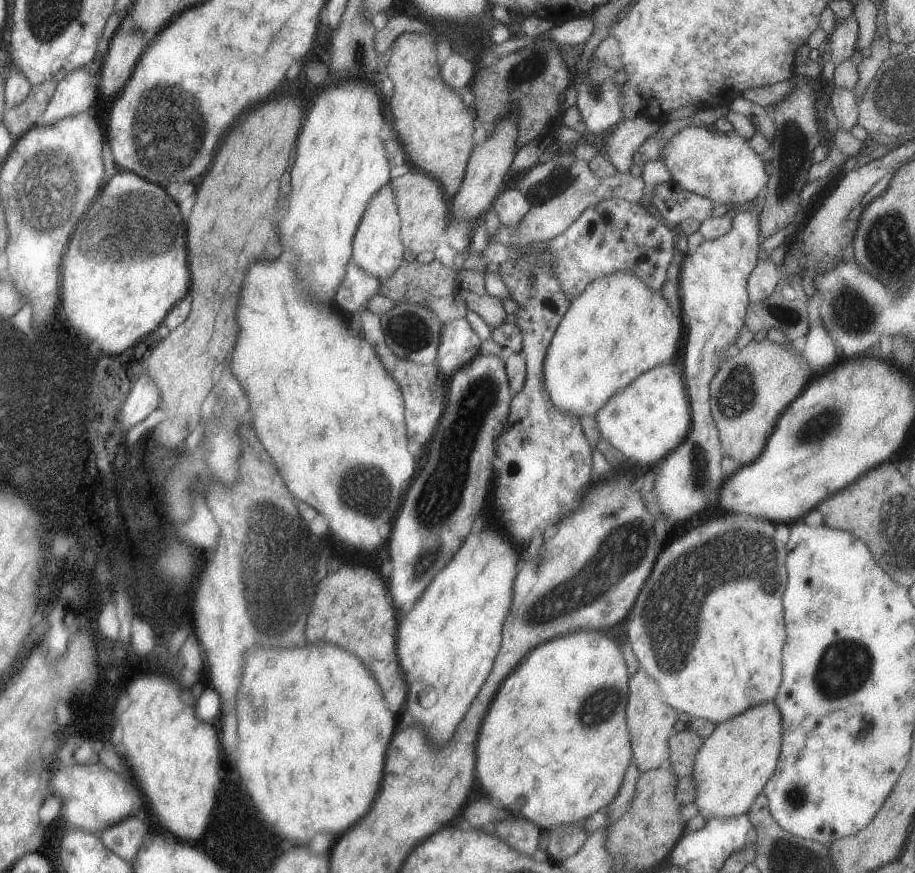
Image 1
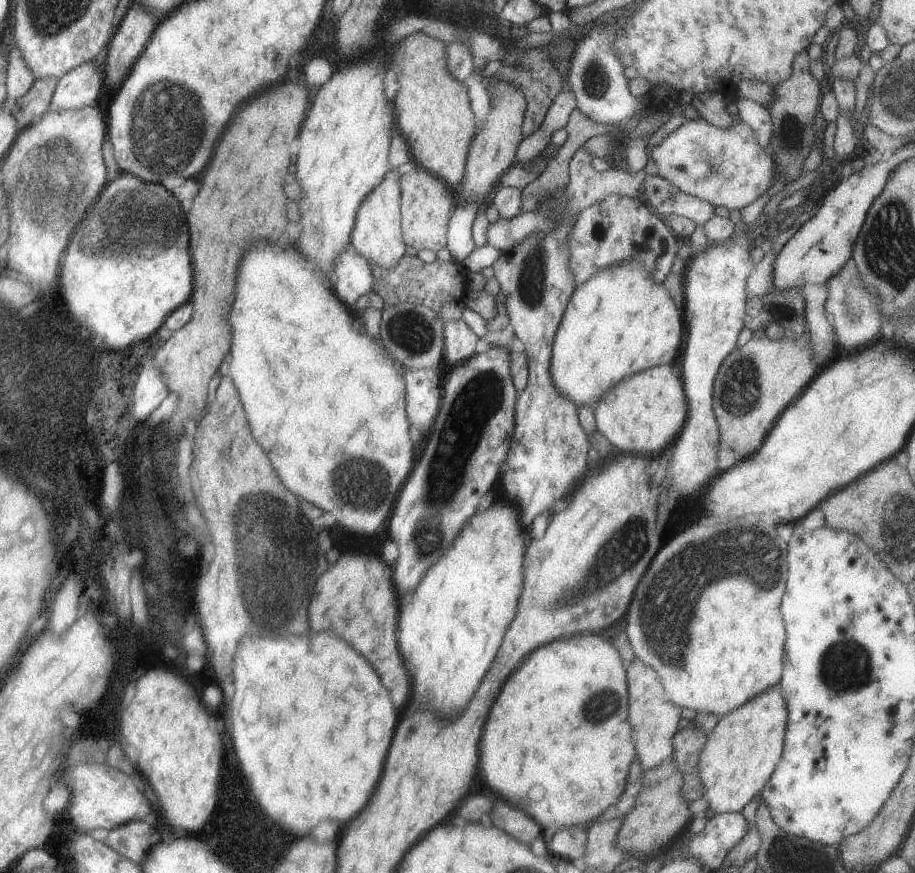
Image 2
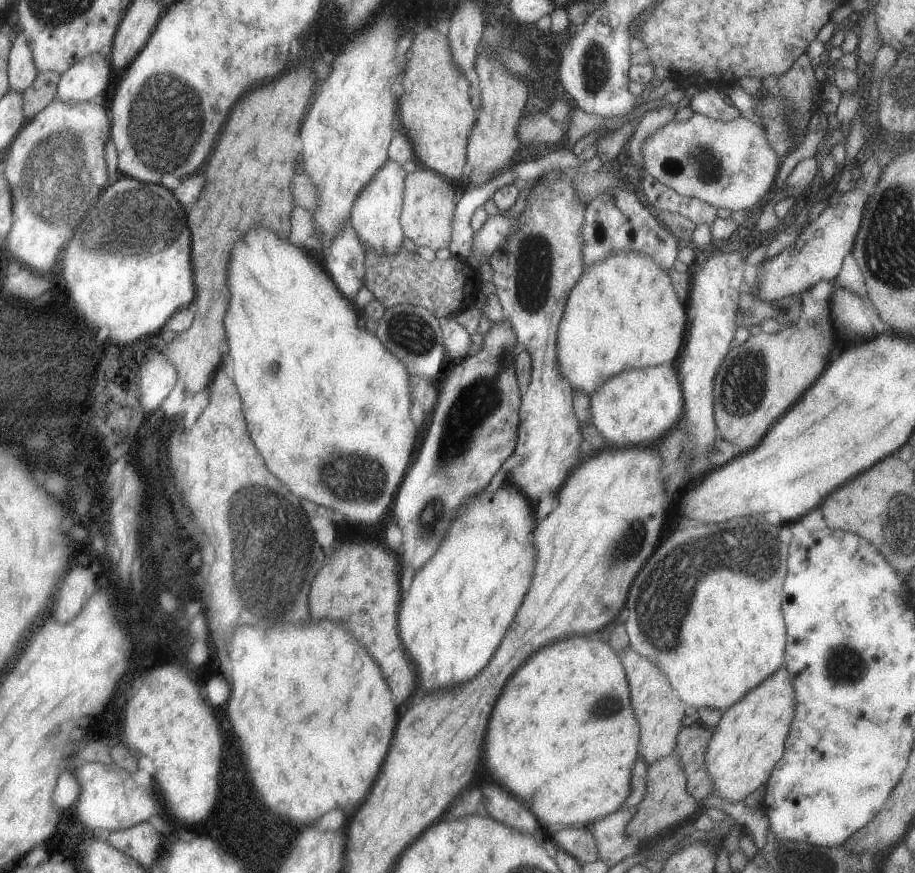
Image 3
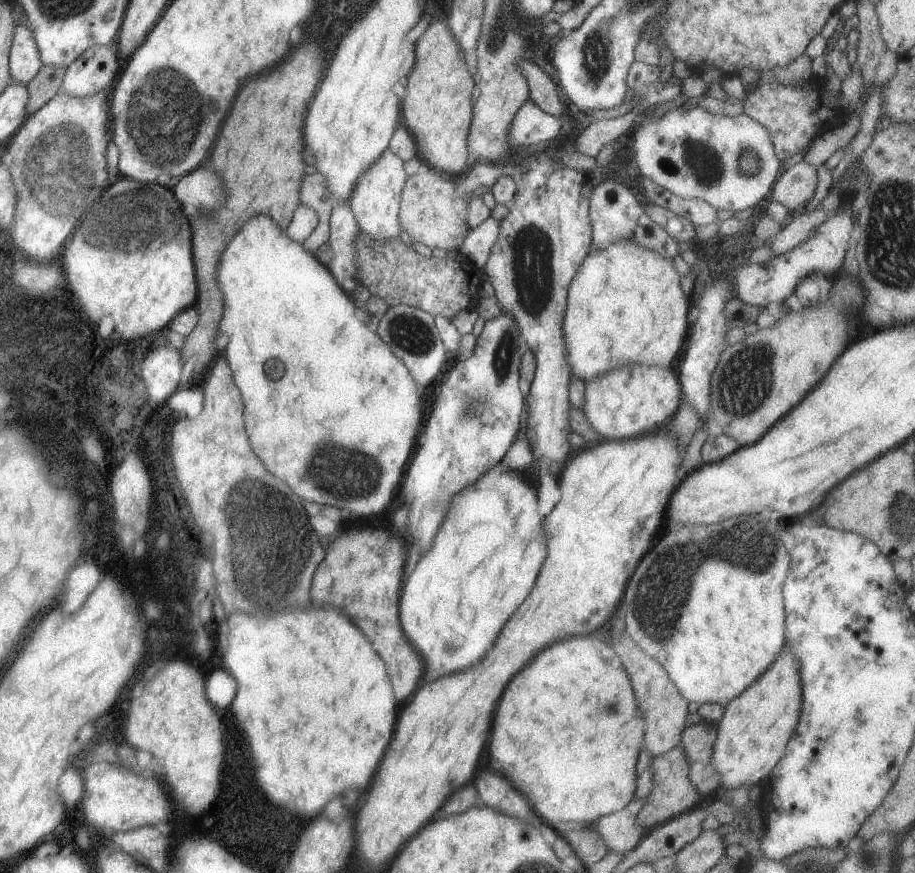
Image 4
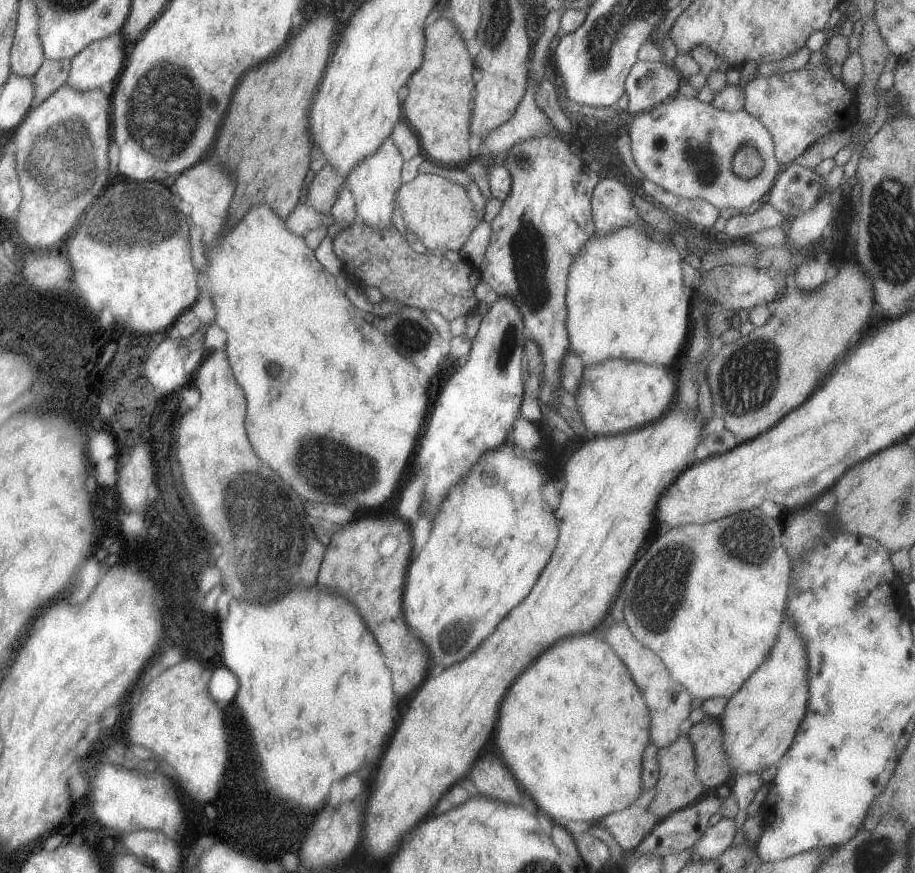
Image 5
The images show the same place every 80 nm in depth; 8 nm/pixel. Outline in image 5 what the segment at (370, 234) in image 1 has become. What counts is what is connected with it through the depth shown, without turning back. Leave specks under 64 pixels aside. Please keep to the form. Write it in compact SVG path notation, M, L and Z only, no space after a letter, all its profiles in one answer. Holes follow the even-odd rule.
M388 137L373 153L363 158L357 167L345 178L344 187L355 198L357 218L373 229L389 227L394 224L394 210L397 202L397 192L402 186L401 170L404 164L402 153L394 144L392 137Z

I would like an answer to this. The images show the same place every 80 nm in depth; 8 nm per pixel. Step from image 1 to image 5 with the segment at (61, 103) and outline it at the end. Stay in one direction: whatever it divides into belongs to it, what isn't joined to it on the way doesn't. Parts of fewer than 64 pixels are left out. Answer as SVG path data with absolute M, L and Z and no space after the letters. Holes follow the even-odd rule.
M122 33L89 44L71 58L66 85L80 92L111 87L124 66L126 47Z

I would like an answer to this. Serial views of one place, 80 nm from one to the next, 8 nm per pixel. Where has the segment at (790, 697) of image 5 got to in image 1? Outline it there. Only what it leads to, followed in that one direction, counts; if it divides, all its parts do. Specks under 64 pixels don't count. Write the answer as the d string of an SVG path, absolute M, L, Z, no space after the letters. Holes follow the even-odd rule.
M775 700L747 708L715 726L696 753L693 766L697 794L694 804L705 820L747 814L774 774L781 755L782 733L782 713Z

